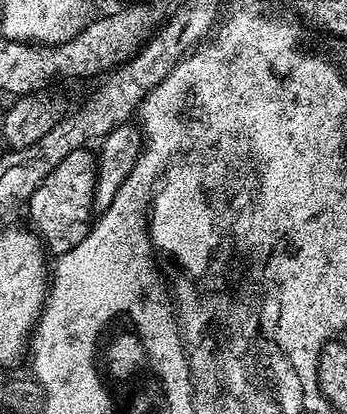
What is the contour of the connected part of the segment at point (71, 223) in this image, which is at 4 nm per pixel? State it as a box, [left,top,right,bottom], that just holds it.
[25,147,97,258]

